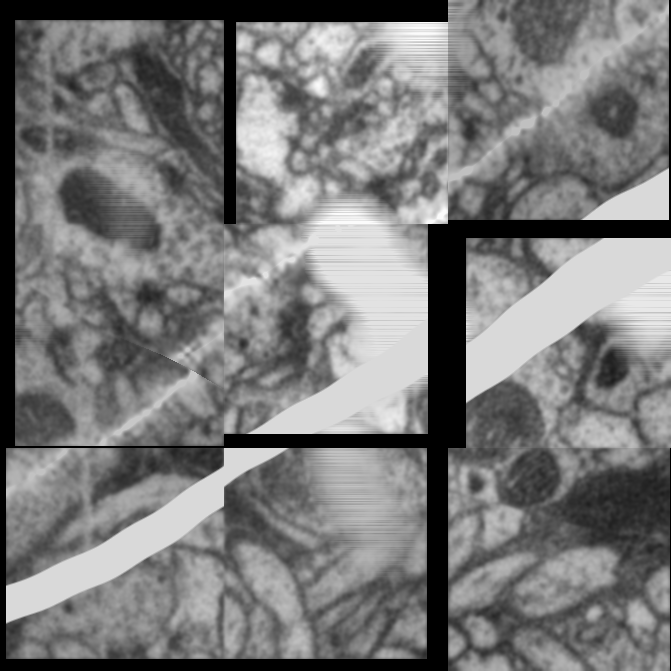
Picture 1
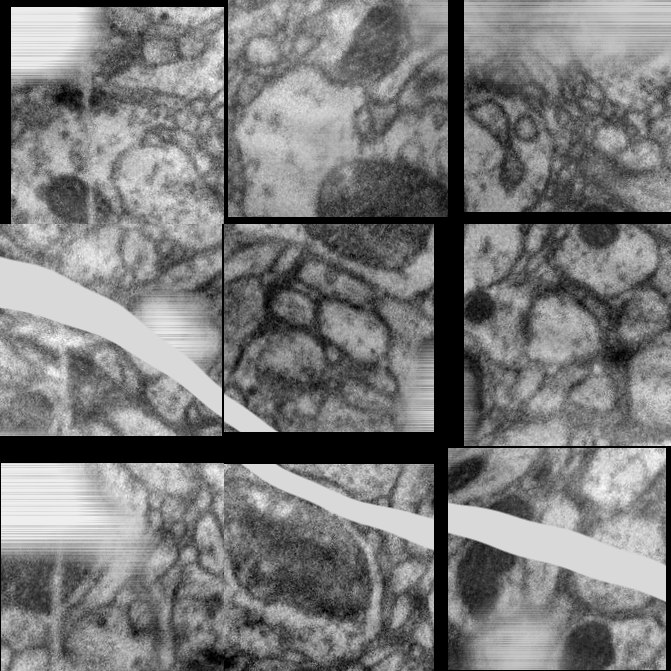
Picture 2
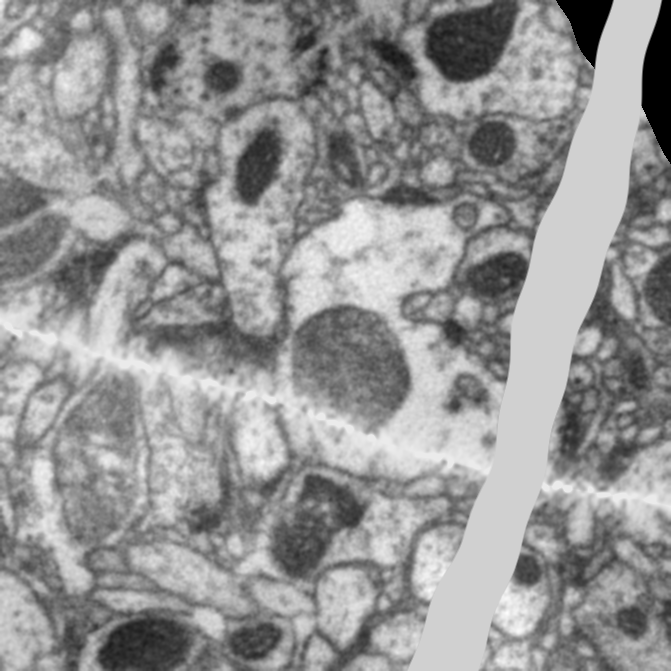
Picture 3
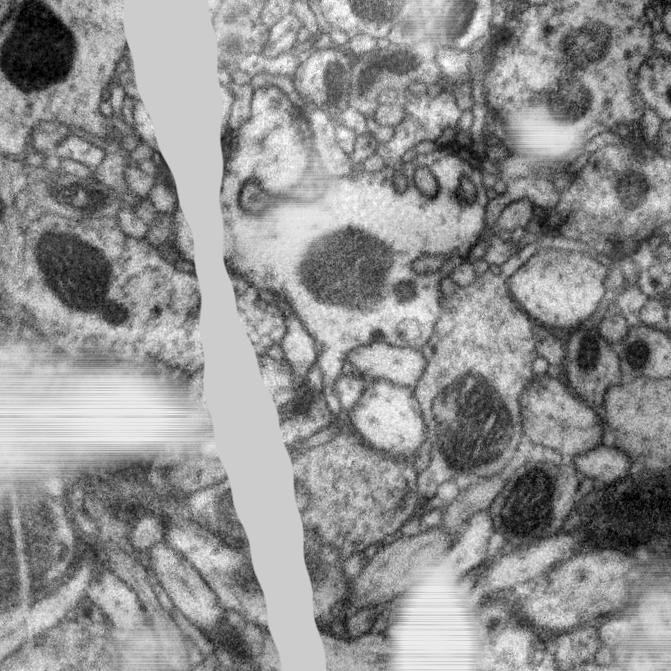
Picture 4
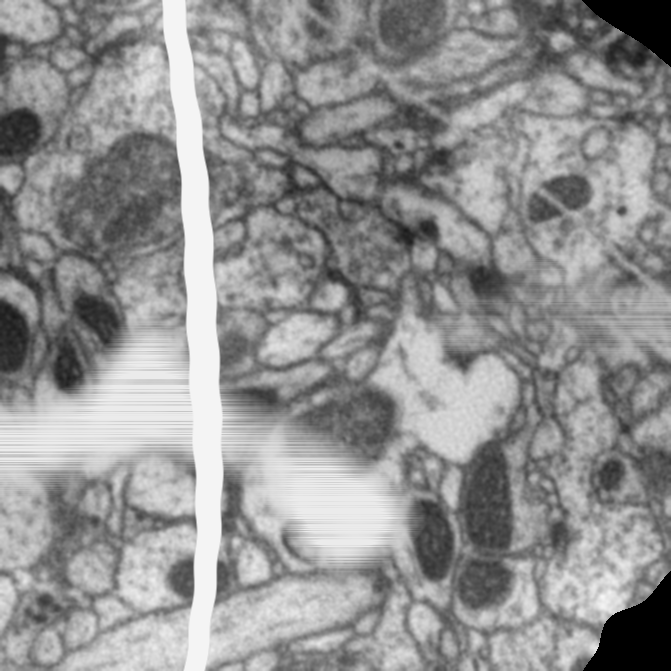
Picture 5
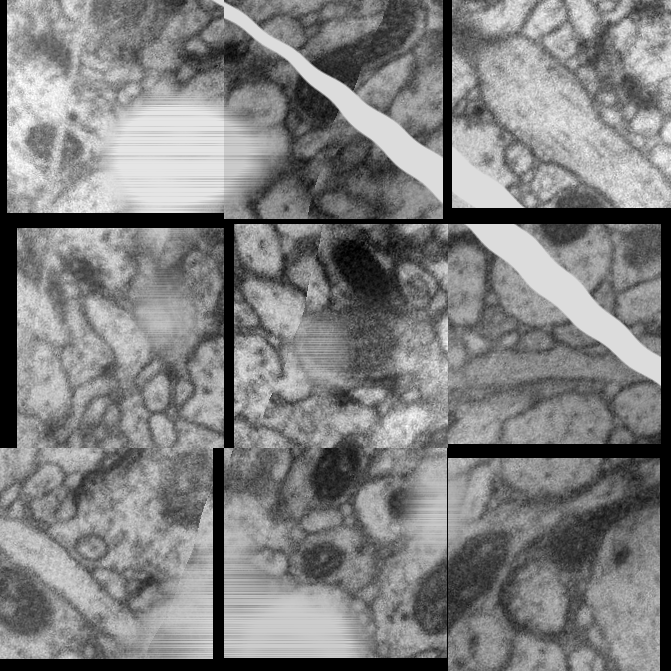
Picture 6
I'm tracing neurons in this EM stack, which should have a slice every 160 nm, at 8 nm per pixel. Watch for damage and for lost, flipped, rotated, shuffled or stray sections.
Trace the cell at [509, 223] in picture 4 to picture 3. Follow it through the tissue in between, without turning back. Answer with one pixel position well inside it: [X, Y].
[579, 525]

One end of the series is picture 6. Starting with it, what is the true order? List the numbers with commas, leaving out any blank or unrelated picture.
6, 5, 2, 3, 4, 1

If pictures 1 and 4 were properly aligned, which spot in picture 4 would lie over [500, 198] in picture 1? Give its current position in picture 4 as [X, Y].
[498, 260]

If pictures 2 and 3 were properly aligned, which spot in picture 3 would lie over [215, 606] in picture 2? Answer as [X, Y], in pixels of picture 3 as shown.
[10, 412]

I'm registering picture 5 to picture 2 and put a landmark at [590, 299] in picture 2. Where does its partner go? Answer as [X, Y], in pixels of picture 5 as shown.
[139, 527]

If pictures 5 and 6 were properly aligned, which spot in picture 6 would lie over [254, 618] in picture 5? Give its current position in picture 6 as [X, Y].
[592, 154]

